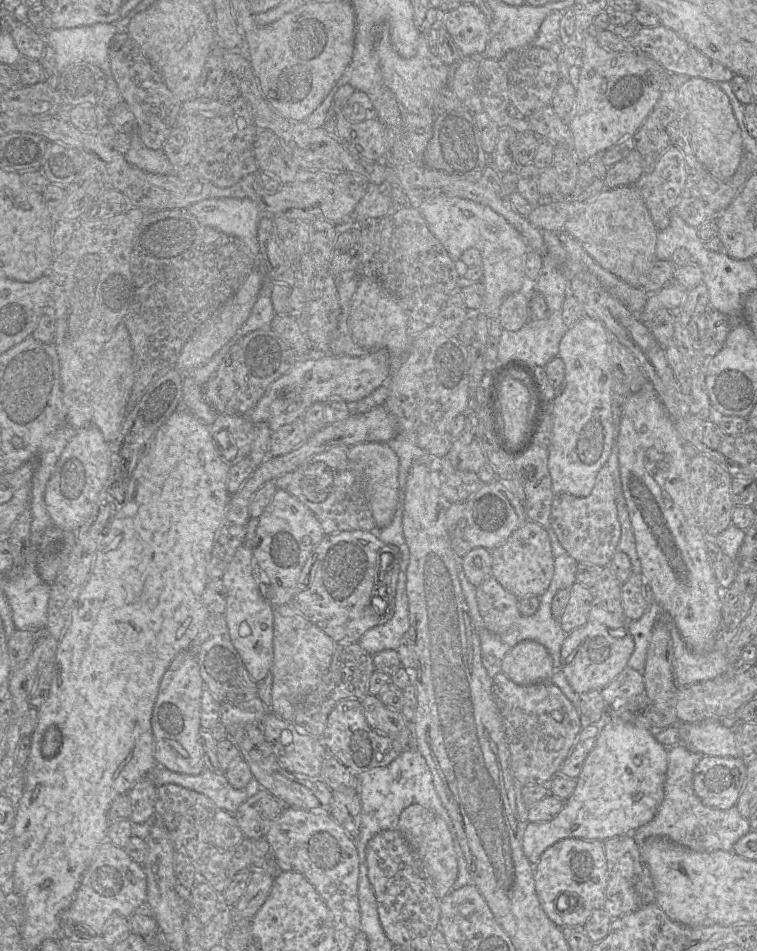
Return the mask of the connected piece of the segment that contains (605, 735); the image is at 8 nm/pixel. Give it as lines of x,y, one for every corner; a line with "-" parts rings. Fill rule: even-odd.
612,720
600,729
597,742
586,758
576,779
572,795
564,801
562,811
551,821
528,823
521,846
530,864
535,867
543,852
564,839
599,840
630,835
649,823
658,811
664,795
668,750
653,736
652,731
620,720

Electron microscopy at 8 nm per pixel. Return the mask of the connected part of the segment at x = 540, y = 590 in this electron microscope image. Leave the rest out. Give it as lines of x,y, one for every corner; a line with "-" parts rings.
527,520
502,544
489,550
492,555
492,577
516,598
542,596
554,574
554,559
549,535
539,524

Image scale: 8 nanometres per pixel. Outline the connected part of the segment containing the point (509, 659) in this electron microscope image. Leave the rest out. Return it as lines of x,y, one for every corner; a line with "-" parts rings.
522,641
505,655
501,672
521,686
549,682
553,674
552,659
543,645

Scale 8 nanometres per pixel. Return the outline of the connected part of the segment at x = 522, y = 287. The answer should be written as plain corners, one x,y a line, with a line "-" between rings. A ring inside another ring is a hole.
437,194
418,208
425,219
430,232
439,240
446,249
449,257
460,260
462,253
468,248
475,248
480,252
483,270
481,282
485,287
485,297
479,311
487,317
498,317
503,300
511,293
521,291
532,294
535,281
529,279
524,273
525,261
531,251
521,234
500,214
489,206
473,200
461,198
454,195

